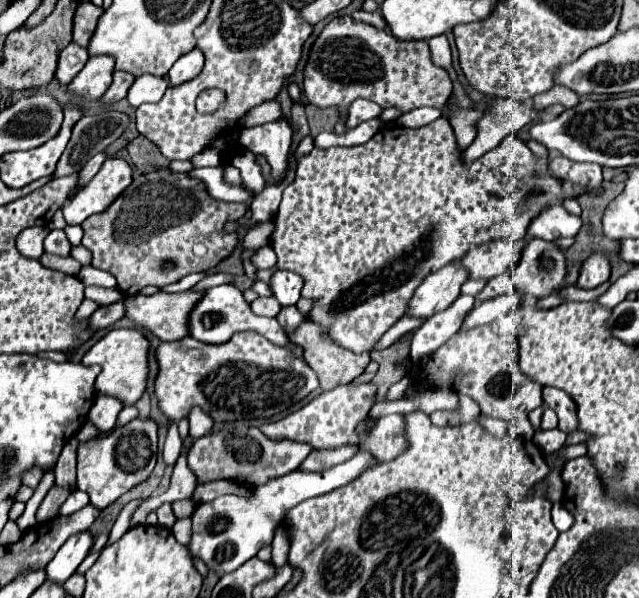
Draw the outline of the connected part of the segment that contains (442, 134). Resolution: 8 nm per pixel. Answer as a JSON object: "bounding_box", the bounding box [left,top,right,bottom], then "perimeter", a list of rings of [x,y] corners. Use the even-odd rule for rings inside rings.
{"bounding_box":[272,116,584,354],"perimeter":[[[444,116],[434,120],[428,126],[422,126],[418,130],[410,130],[410,132],[406,132],[406,128],[402,128],[402,126],[398,128],[398,124],[396,126],[386,126],[382,130],[378,130],[366,144],[350,146],[350,148],[348,146],[334,146],[334,148],[328,148],[328,150],[314,148],[308,156],[298,160],[296,176],[294,176],[292,184],[288,184],[284,188],[280,208],[274,216],[272,248],[278,256],[276,268],[290,270],[290,272],[296,272],[298,276],[302,276],[302,280],[304,280],[302,296],[312,298],[312,302],[314,302],[312,310],[308,312],[308,320],[312,320],[314,324],[318,324],[322,328],[324,338],[328,338],[330,342],[334,342],[342,348],[358,352],[358,354],[360,352],[370,352],[376,346],[376,342],[384,336],[384,332],[388,332],[396,324],[396,320],[402,318],[408,300],[412,298],[414,290],[420,286],[420,282],[428,274],[432,274],[432,272],[440,270],[442,266],[462,258],[474,246],[482,246],[486,242],[492,242],[492,240],[498,240],[498,238],[504,238],[504,236],[514,238],[514,240],[524,238],[526,228],[530,224],[530,218],[534,218],[540,208],[544,208],[548,204],[562,204],[566,198],[578,196],[582,192],[584,190],[580,186],[574,186],[572,182],[566,182],[566,180],[560,180],[560,178],[552,176],[548,172],[548,160],[536,160],[536,156],[530,152],[530,148],[522,140],[518,140],[516,136],[504,138],[500,142],[500,146],[486,152],[482,158],[474,160],[472,164],[462,164],[460,162],[460,152],[458,152],[458,146],[456,146],[456,138],[454,138],[454,130]]]}

